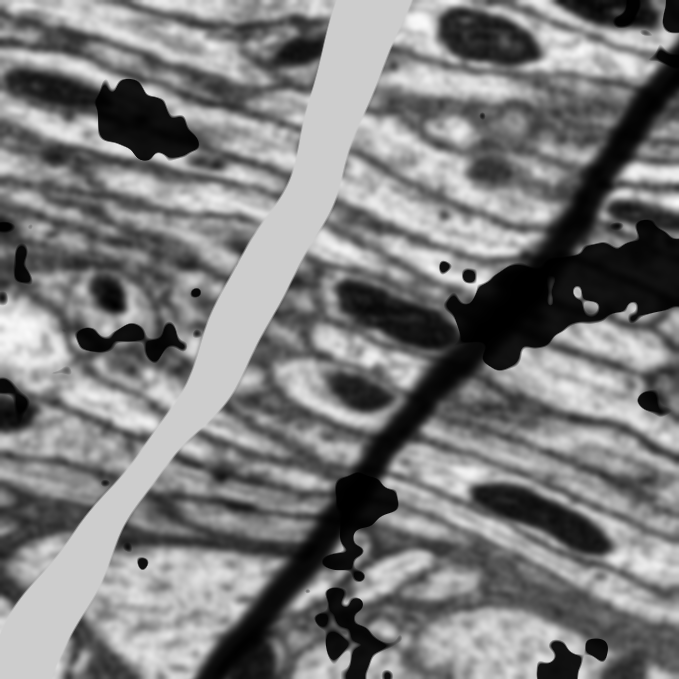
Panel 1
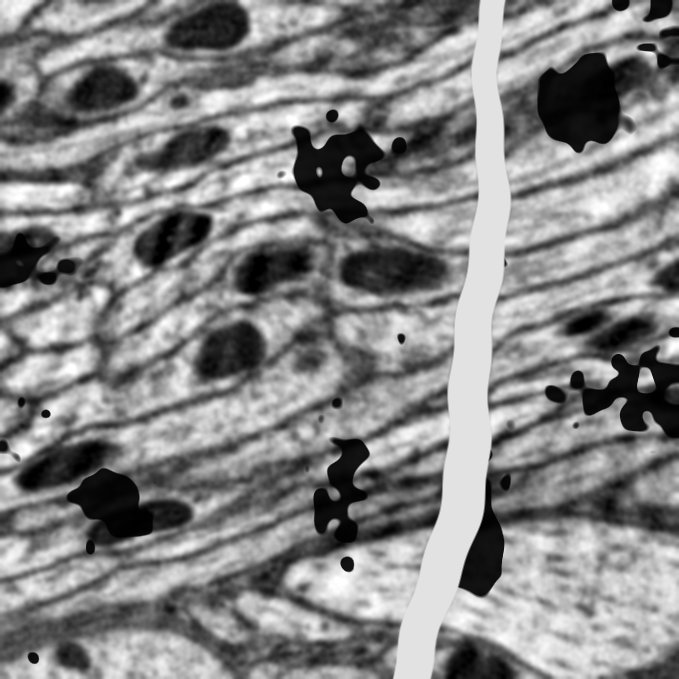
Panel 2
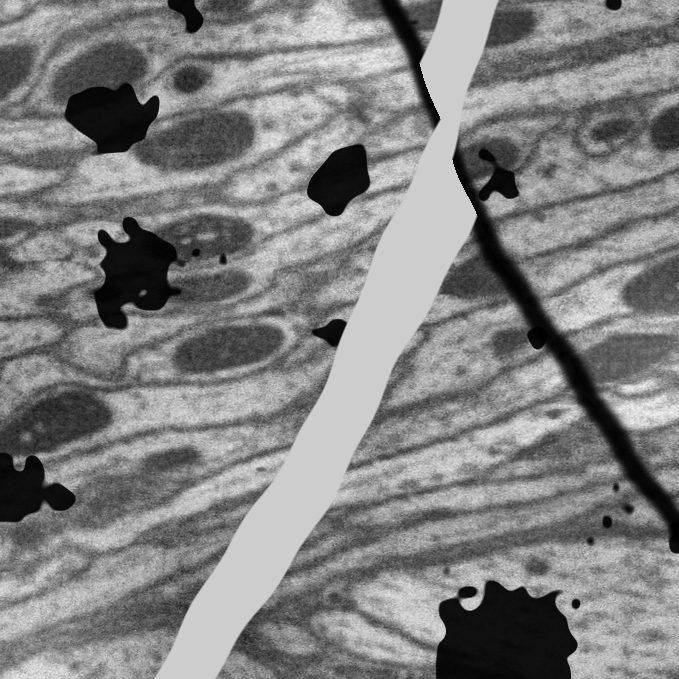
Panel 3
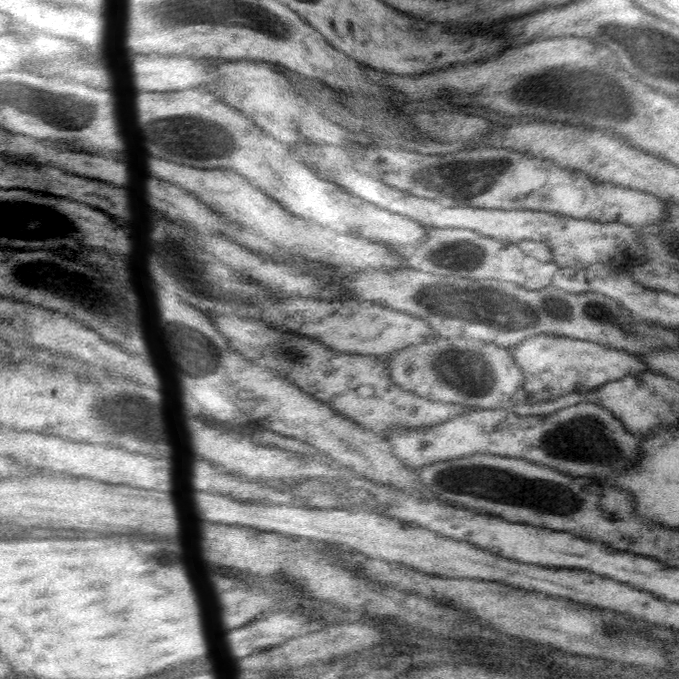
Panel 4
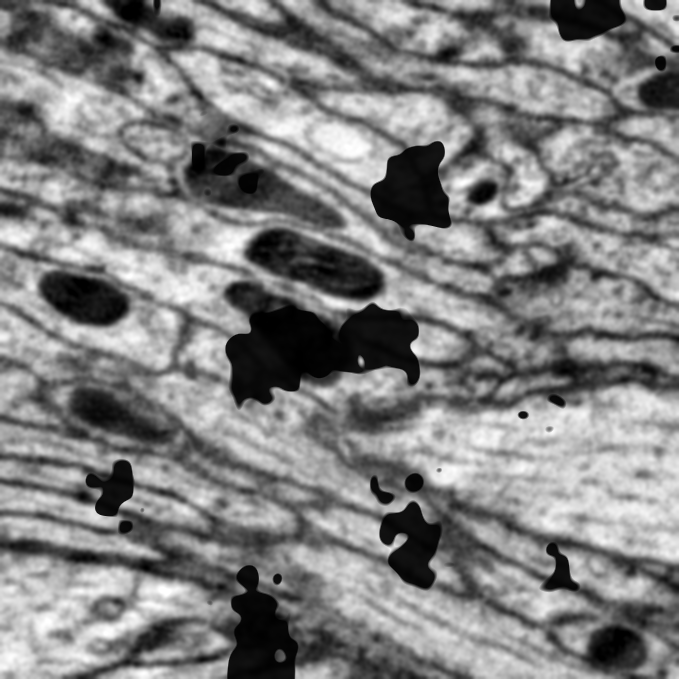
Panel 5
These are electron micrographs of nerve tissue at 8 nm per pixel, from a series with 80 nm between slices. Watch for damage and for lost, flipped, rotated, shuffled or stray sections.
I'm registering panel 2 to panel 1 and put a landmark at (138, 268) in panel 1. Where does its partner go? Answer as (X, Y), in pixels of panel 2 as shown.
(549, 307)

